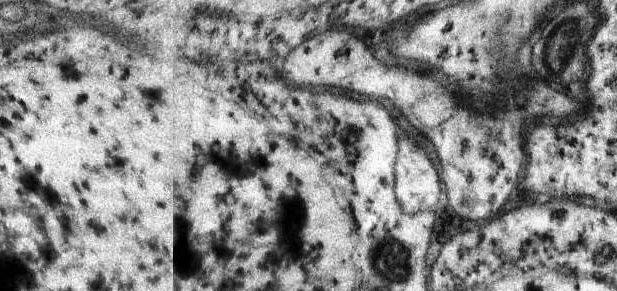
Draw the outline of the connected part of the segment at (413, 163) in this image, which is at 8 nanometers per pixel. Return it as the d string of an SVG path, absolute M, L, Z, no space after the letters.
M402 128L398 156L398 196L402 198L402 206L406 206L410 214L434 208L442 192L442 178L434 162Z

